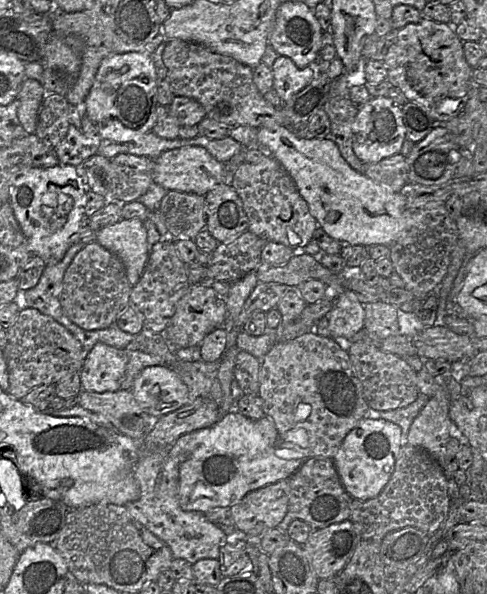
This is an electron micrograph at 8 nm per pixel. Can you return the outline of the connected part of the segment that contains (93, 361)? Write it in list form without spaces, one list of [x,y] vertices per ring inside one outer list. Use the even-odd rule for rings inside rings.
[[[96,343],[87,352],[80,371],[82,391],[104,393],[117,391],[125,377],[126,349]]]

